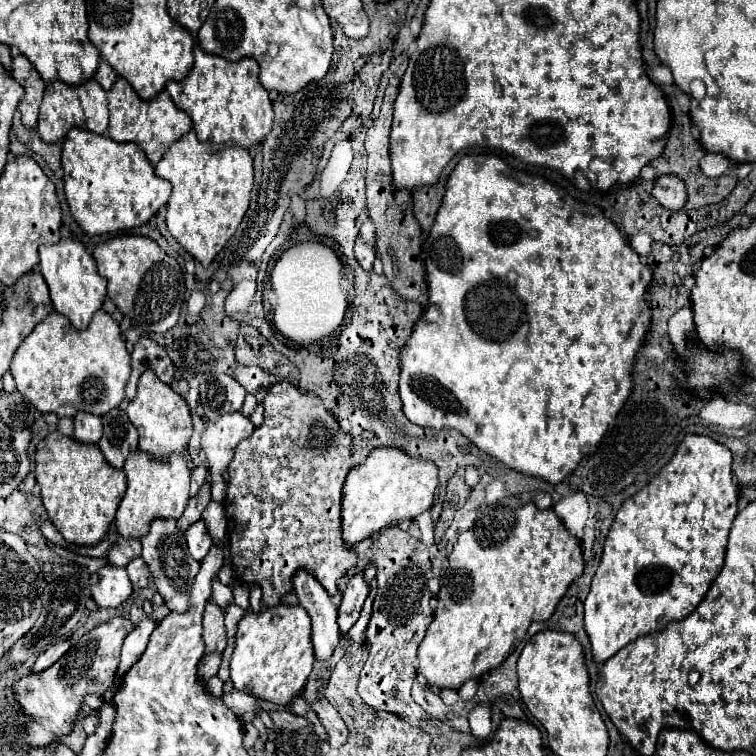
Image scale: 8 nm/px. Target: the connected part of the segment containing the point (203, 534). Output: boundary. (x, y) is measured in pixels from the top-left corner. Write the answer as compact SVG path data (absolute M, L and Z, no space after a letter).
M203 521L193 523L193 525L185 531L185 537L187 537L189 551L191 551L193 559L197 559L197 561L201 561L201 559L209 553L211 545L213 545L211 535L209 535L209 531L207 531L207 525L205 525Z

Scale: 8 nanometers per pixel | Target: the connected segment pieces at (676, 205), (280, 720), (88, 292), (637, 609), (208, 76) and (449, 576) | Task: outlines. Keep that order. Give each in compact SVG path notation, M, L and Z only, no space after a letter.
M663 175L655 181L653 197L665 207L665 209L681 209L687 201L687 189L681 179L675 175Z
M269 711L275 729L287 729L287 731L297 731L309 725L309 721L305 717L299 717L295 713L289 711Z
M61 239L55 245L39 247L41 273L49 285L51 301L57 313L65 315L75 329L87 329L91 317L101 309L107 295L107 281L97 273L95 259L85 251L83 243L77 239Z
M685 435L659 475L619 507L585 599L585 631L597 663L607 661L637 637L659 631L667 623L681 621L693 613L723 567L727 535L737 515L737 501L739 489L733 483L731 451L711 437Z
M197 45L195 47L195 65L191 73L183 81L169 81L167 83L167 93L171 95L173 103L185 111L193 119L193 131L197 133L199 141L209 141L209 143L223 143L223 145L241 145L249 149L251 145L261 143L273 125L273 109L269 101L267 89L259 83L259 65L255 59L241 59L237 63L231 63L227 59L203 53L203 49Z
M505 497L495 505L477 509L475 521L467 531L459 533L453 551L447 557L447 567L441 575L439 605L419 645L419 673L437 689L459 689L465 681L477 679L483 673L499 667L527 633L533 621L545 621L553 615L567 587L583 573L583 553L579 539L567 531L553 509L537 509L531 499Z

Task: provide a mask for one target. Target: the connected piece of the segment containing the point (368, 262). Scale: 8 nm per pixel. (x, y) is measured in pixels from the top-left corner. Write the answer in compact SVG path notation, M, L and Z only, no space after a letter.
M357 237L357 241L355 241L355 257L357 257L359 265L361 265L365 271L373 269L375 249L373 249L371 245L367 245L367 243L365 243L361 237Z

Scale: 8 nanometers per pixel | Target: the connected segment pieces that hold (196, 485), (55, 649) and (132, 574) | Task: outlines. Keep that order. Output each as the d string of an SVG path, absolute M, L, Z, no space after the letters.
M195 467L193 473L191 473L191 493L189 497L195 497L197 491L201 489L201 485L205 483L205 473L207 473L207 467Z
M63 639L63 641L59 641L59 643L53 643L47 651L43 651L43 653L37 657L37 661L35 661L35 665L33 665L33 671L39 673L39 671L51 667L63 653L69 651L71 645L73 645L73 643L71 643L69 639Z
M141 557L133 559L125 569L127 569L129 579L131 579L131 583L135 587L147 587L147 583L149 583L149 569L147 569L147 563Z

